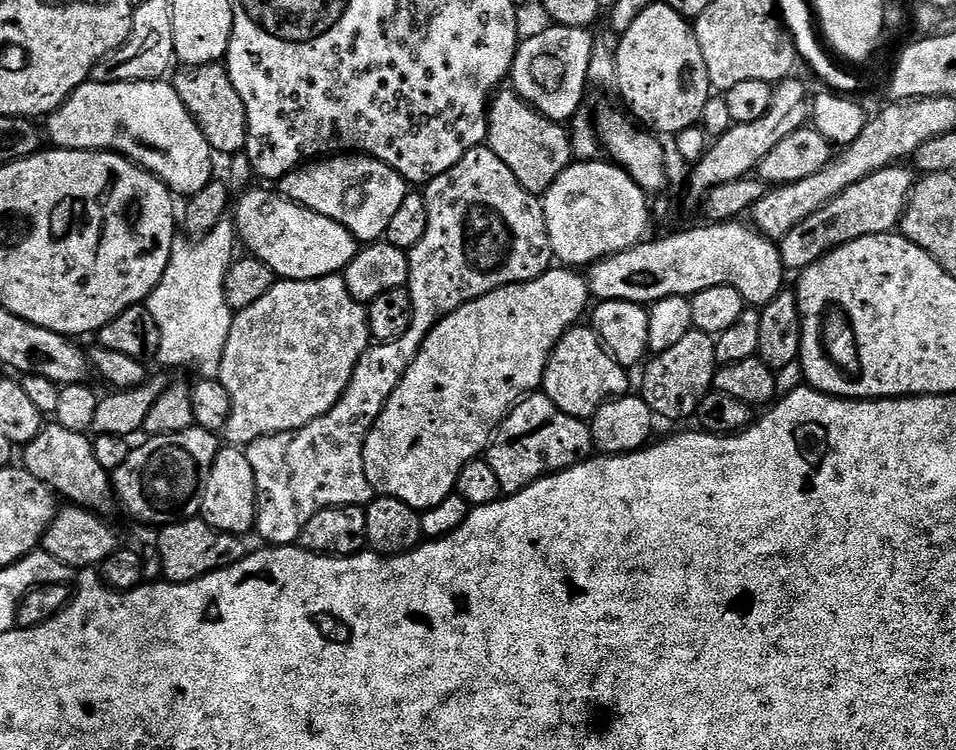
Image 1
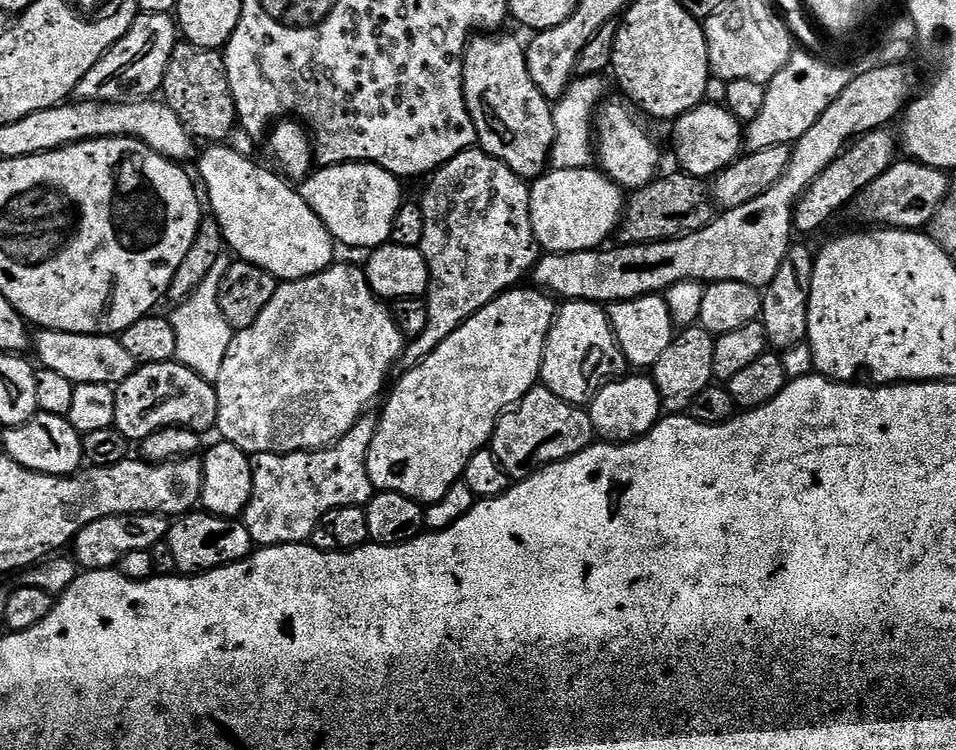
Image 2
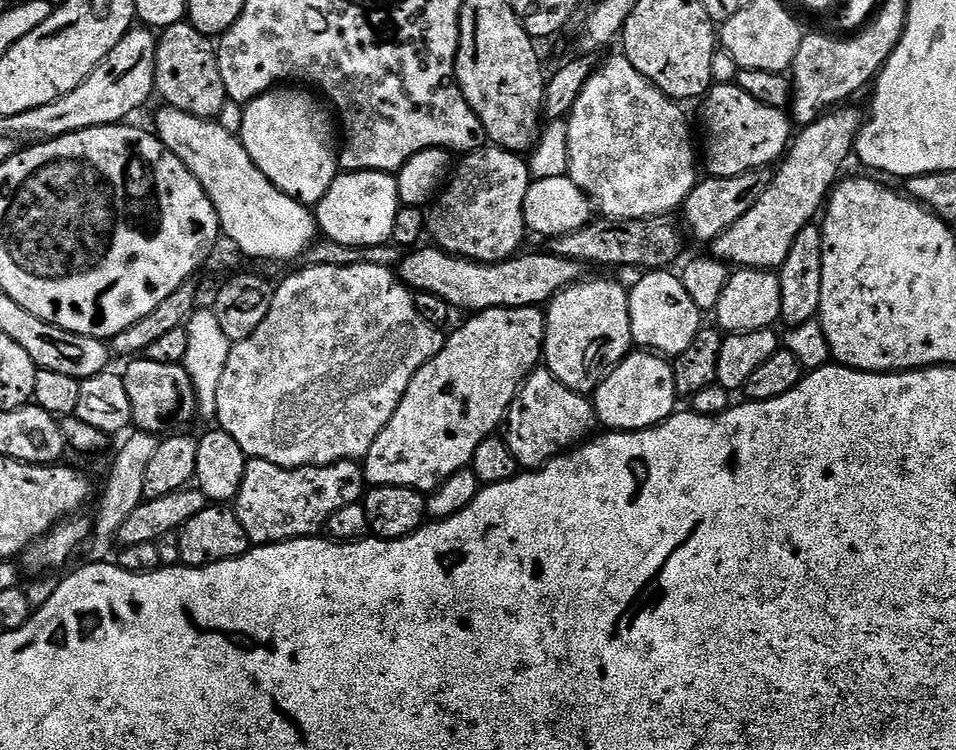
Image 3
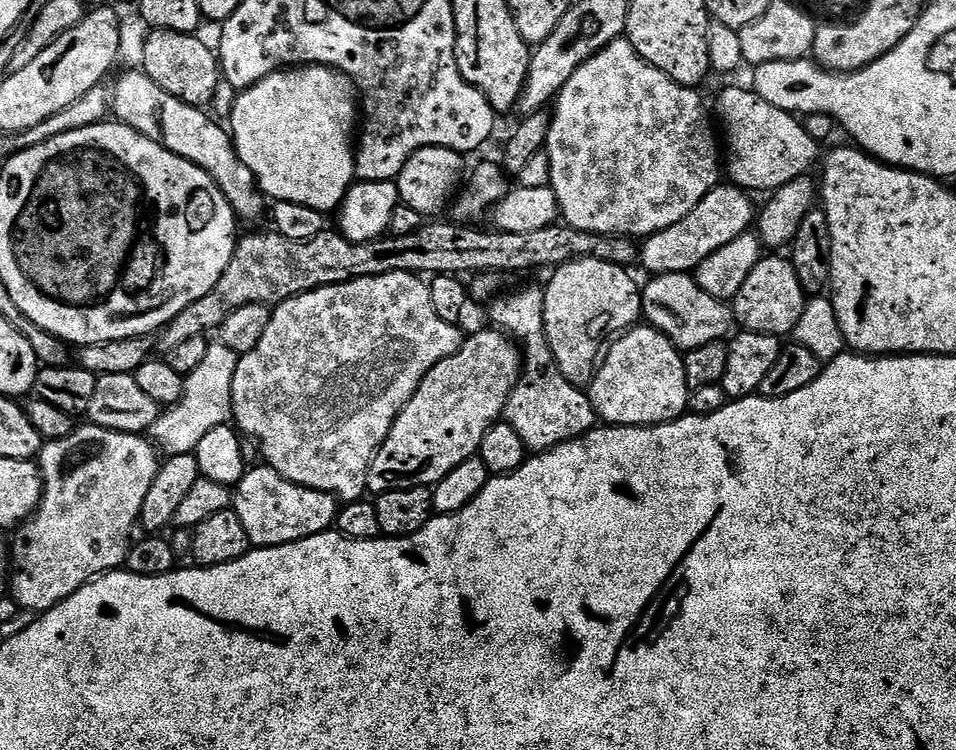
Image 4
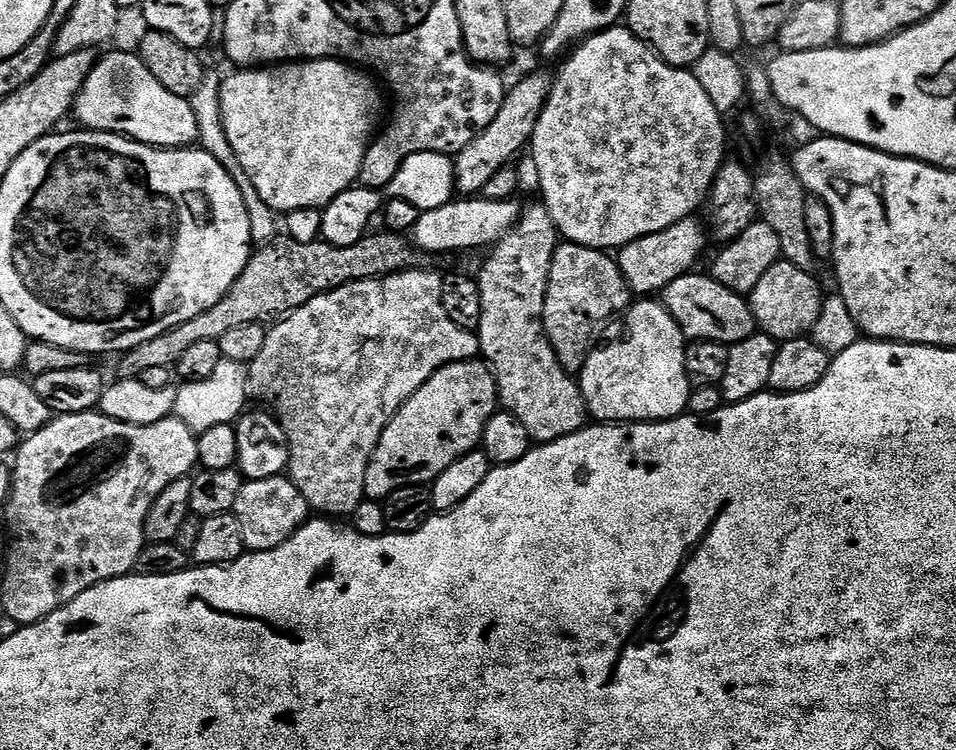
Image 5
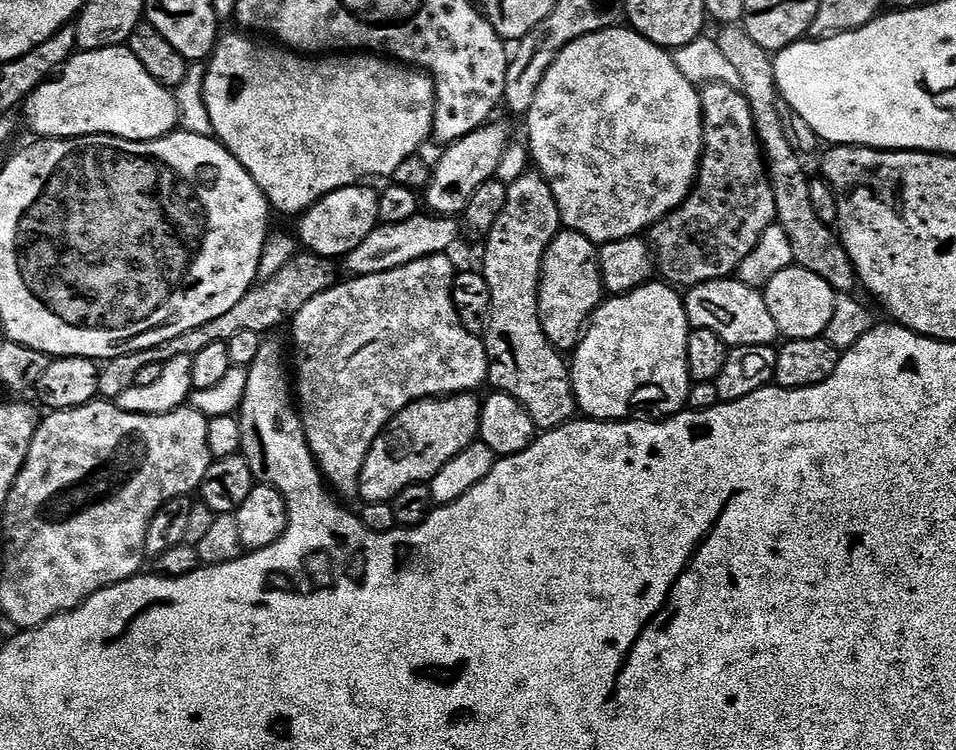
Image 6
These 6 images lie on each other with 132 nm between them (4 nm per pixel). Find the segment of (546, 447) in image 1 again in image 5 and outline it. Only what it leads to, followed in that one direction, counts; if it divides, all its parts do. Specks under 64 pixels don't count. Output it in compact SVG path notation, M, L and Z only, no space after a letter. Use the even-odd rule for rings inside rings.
M523 211L491 247L488 261L476 274L480 306L476 337L496 380L501 407L522 422L531 441L548 443L585 427L588 415L577 381L566 374L544 333L545 290L558 233L548 212L539 211Z

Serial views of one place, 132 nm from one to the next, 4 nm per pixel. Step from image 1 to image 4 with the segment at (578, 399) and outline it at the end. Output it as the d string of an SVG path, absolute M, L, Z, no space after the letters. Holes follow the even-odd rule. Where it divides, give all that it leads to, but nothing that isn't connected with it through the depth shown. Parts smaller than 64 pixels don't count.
M582 258L561 264L549 275L552 277L543 289L545 336L562 374L571 384L591 385L598 357L605 347L604 339L611 332L627 332L641 319L644 306L642 288L628 272L631 271L622 264Z

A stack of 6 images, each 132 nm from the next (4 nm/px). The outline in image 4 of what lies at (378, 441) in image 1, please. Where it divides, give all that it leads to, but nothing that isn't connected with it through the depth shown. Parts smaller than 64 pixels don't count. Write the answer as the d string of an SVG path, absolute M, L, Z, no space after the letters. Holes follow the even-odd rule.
M489 331L469 335L453 356L438 362L425 374L416 393L408 399L408 405L396 415L388 437L376 449L372 465L368 468L369 493L379 494L392 488L435 486L450 474L450 470L479 453L482 434L486 434L488 427L504 415L512 388L520 378L522 363L521 349L504 332Z

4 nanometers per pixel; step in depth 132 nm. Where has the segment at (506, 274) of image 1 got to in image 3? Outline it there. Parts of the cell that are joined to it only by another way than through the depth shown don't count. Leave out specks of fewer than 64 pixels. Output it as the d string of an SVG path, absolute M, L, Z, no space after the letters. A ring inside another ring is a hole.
M485 146L469 152L460 165L455 165L446 187L431 205L426 216L426 232L431 243L443 248L452 256L463 256L466 260L477 260L479 264L497 264L510 260L521 251L526 237L524 203L528 187L533 178L529 172L529 161L523 155L508 152L505 148ZM249 459L244 465L244 477L234 501L234 511L253 545L283 544L285 540L315 537L334 510L361 503L365 491L364 470L355 460L340 460L337 464L327 464L325 468L283 468L274 462Z

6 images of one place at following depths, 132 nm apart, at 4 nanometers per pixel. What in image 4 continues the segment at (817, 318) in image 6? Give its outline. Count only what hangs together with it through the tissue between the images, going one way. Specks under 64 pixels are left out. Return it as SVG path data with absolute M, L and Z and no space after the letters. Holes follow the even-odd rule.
M768 254L760 259L754 270L750 270L750 278L746 278L730 307L735 323L743 331L788 338L798 326L798 318L802 318L805 303L806 293L802 282L798 282L791 259L784 257L783 260L780 254Z

